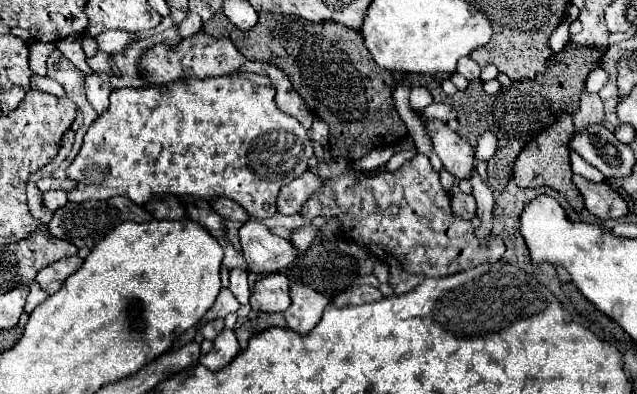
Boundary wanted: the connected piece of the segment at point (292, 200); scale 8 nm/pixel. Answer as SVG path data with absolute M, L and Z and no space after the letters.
M306 171L302 177L294 179L290 185L282 187L278 195L278 213L282 215L294 215L300 213L302 203L322 187L322 179L310 171Z

